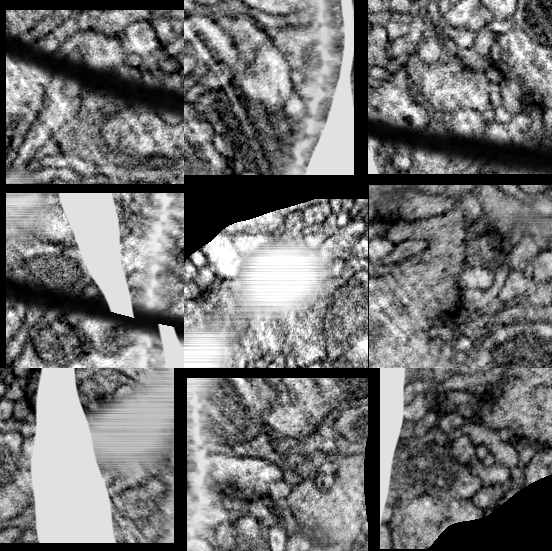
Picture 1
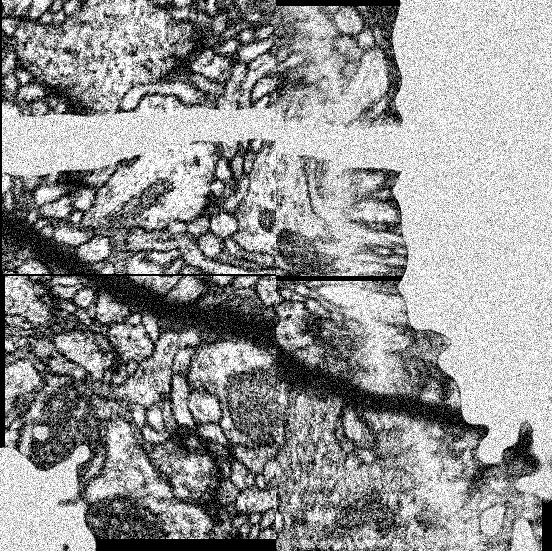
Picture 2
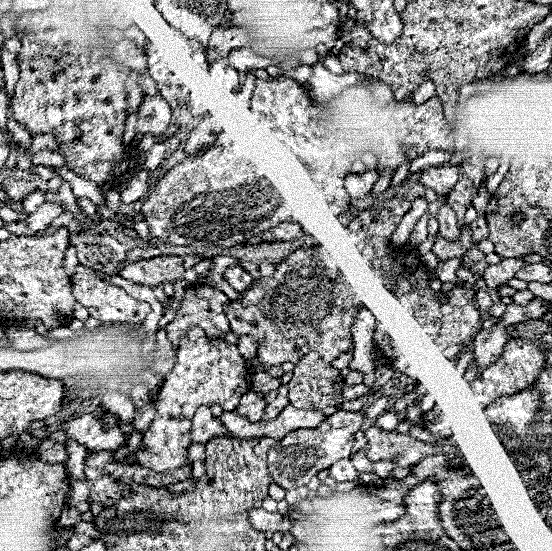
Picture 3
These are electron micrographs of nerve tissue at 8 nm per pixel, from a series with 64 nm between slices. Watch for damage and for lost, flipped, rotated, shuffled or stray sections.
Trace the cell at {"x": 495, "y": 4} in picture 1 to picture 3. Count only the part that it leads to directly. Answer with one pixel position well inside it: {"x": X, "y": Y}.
{"x": 536, "y": 272}

